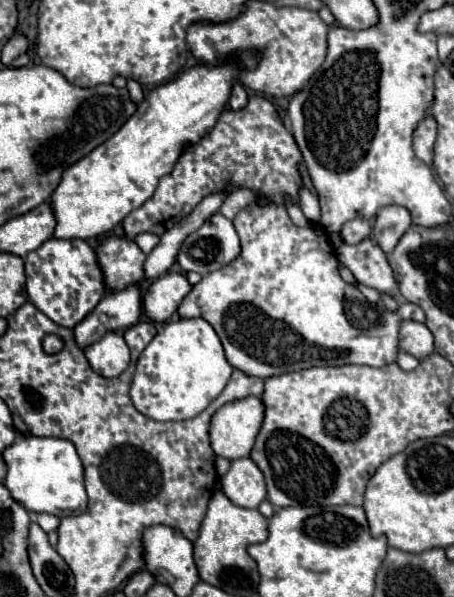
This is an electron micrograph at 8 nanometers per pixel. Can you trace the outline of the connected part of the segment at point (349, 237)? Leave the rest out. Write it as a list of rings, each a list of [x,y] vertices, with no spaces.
[[[360,217],[352,219],[352,221],[342,225],[340,235],[346,243],[360,243],[364,237],[370,235],[370,223],[366,219],[360,219]]]

